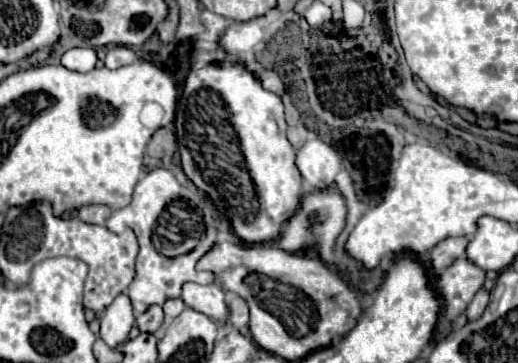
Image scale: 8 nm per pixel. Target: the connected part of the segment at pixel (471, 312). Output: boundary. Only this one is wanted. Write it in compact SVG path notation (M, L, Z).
M479 290L479 292L475 294L475 298L473 298L473 302L467 306L467 312L465 312L467 320L469 320L469 322L477 320L477 318L483 314L483 310L485 310L487 302L489 302L489 292L485 292L485 290Z

